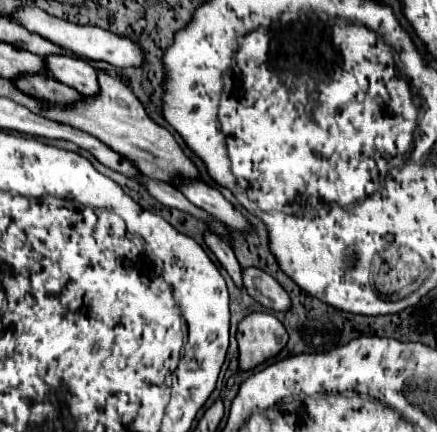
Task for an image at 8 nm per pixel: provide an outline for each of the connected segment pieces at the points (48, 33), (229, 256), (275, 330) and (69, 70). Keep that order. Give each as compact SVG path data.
M23 7L13 15L13 19L19 21L21 25L25 25L29 31L39 33L41 37L49 37L49 41L53 41L53 43L57 43L57 45L61 45L65 49L71 49L71 51L79 53L81 57L95 59L95 61L107 61L107 63L111 63L115 67L121 67L121 69L125 69L125 67L141 67L145 63L143 49L131 37L115 35L115 33L105 31L105 29L95 27L95 25L75 25L71 21L51 17L51 15L47 15L45 11L37 9L37 7Z
M205 233L205 243L207 243L207 247L217 255L219 263L227 269L229 277L233 279L233 283L235 283L239 289L243 289L241 265L239 265L239 261L237 261L237 257L235 257L233 249L231 249L227 243L223 243L217 235L211 235L211 233Z
M269 313L247 315L237 329L239 367L237 373L251 371L257 365L273 359L287 345L287 331L283 323Z
M47 57L45 61L49 61L49 75L57 81L77 89L85 97L99 95L97 71L89 63L71 57Z

